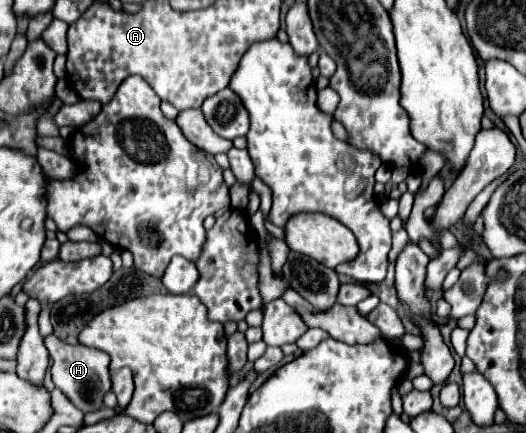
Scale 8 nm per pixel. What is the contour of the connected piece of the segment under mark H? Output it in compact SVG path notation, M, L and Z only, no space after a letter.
M55 333L47 335L45 347L53 359L51 375L55 387L59 387L69 401L81 409L83 413L97 411L103 407L103 395L111 389L111 375L109 375L109 355L99 349L89 349L85 345L67 345L55 337Z

